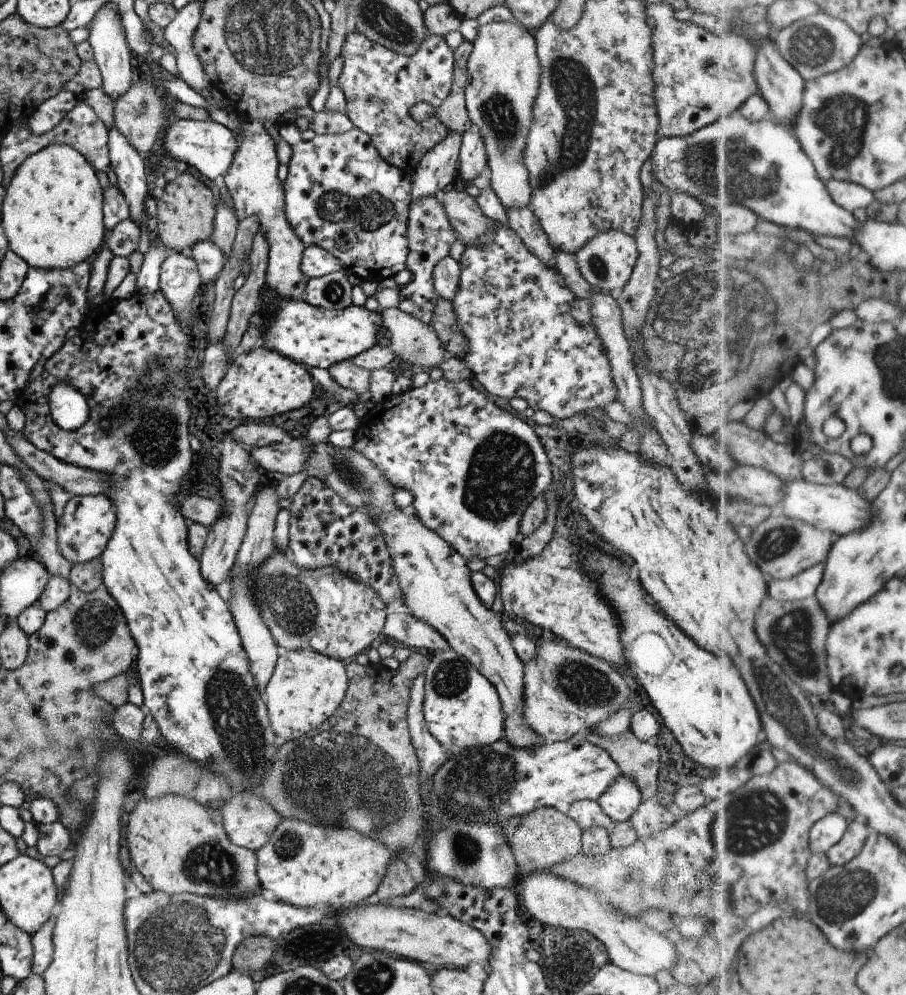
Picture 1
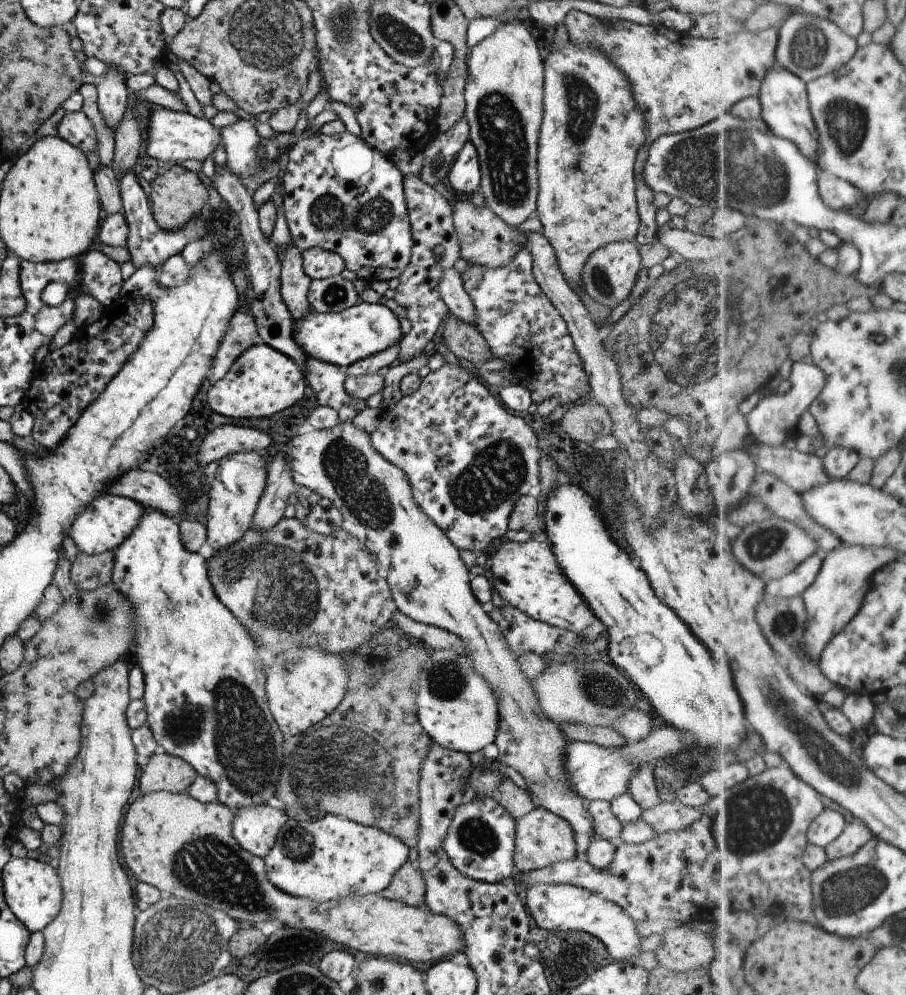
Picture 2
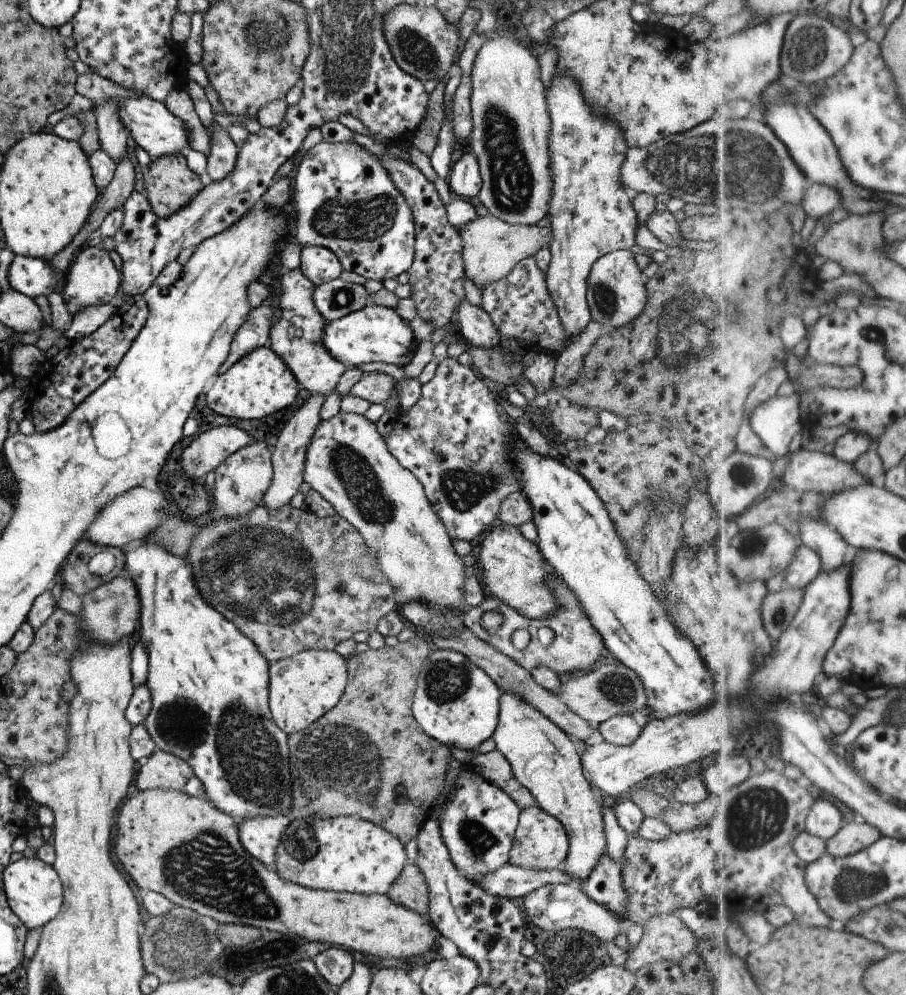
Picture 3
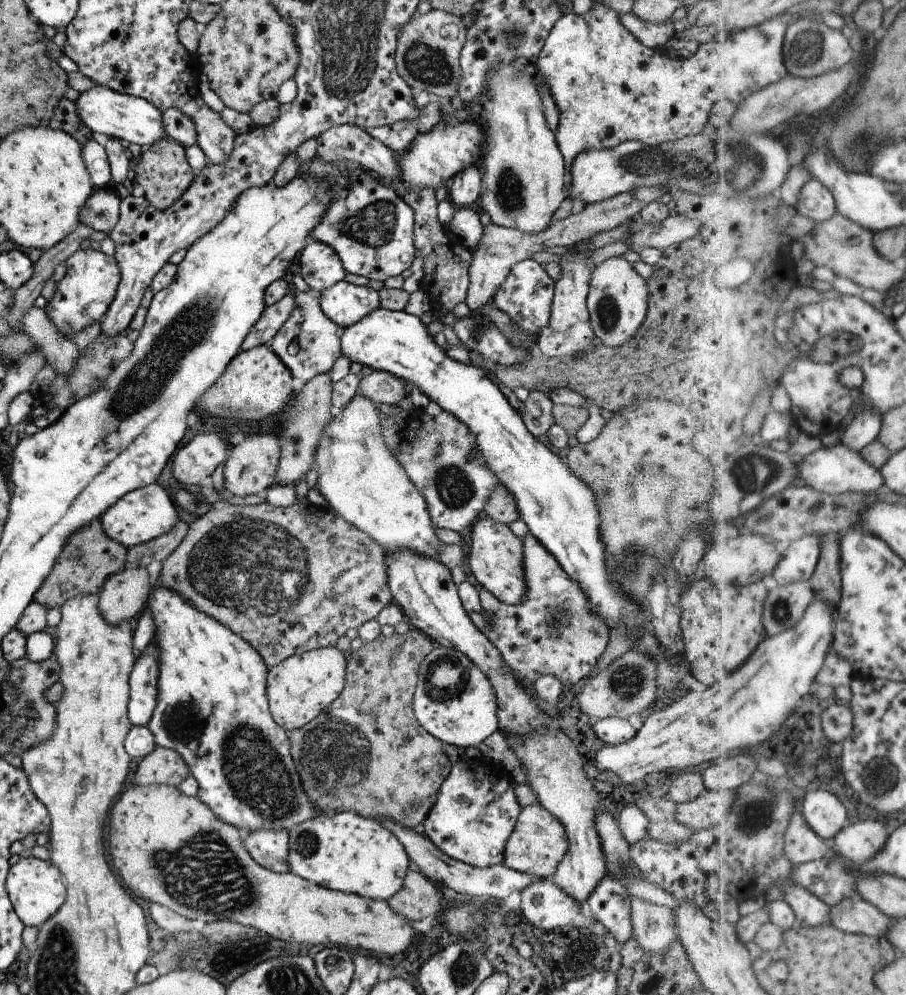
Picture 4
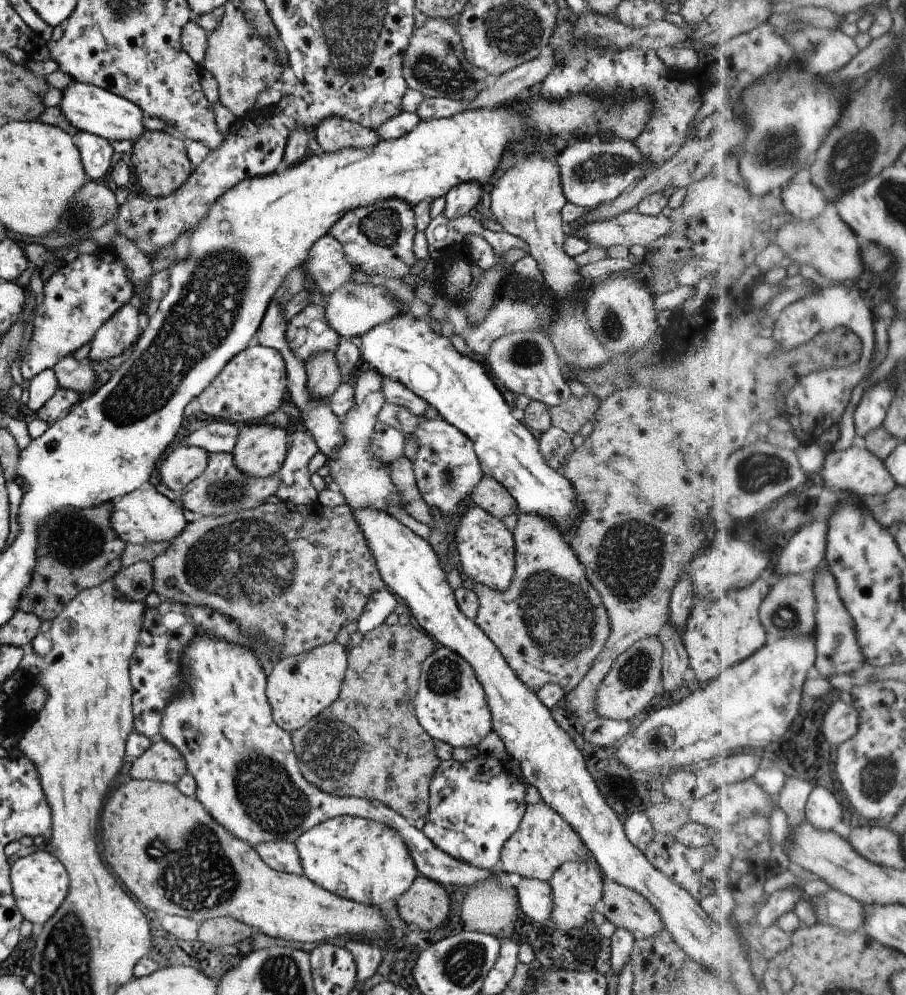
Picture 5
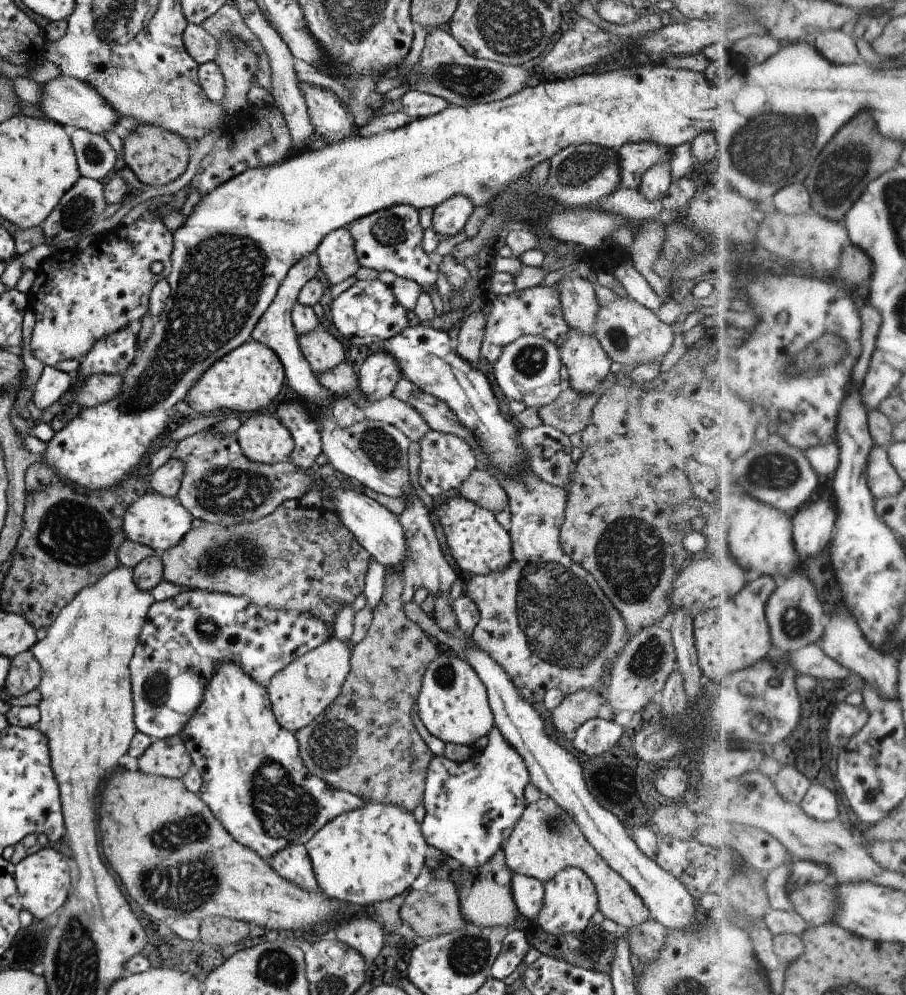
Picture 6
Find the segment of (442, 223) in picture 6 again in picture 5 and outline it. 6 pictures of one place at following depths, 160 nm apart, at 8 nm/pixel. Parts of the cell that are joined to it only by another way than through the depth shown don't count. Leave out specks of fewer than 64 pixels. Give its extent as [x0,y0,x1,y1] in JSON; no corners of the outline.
[443,183,481,219]

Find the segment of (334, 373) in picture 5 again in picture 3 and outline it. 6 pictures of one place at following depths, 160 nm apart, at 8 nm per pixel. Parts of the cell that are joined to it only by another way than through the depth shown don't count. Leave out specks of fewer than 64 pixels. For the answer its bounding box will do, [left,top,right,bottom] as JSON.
[262,394,324,509]

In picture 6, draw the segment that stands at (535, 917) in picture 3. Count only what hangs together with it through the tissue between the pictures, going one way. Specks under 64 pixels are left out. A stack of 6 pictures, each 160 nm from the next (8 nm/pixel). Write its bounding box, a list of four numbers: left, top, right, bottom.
[510,872,543,917]

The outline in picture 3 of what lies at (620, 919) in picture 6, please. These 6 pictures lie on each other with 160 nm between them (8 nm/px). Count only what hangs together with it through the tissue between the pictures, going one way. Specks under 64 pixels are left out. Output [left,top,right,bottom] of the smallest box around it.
[508,804,697,974]

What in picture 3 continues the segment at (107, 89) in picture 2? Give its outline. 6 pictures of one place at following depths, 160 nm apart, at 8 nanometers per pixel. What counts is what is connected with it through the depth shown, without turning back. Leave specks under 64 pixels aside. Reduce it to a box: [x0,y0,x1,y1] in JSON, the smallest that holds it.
[93,99,128,163]

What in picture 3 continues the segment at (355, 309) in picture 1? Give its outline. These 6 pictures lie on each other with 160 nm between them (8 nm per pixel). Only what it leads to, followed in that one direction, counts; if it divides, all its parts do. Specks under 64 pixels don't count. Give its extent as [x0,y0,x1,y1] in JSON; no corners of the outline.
[322,305,418,369]

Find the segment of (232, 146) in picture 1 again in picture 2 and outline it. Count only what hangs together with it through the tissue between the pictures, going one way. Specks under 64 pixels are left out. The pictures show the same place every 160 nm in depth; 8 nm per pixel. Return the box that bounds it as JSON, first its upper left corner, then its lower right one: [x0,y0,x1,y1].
[146,108,221,165]

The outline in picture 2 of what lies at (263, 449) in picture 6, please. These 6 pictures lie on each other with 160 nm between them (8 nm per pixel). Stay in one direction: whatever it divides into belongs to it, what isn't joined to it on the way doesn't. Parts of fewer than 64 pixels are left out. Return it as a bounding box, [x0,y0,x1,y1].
[206,451,268,553]

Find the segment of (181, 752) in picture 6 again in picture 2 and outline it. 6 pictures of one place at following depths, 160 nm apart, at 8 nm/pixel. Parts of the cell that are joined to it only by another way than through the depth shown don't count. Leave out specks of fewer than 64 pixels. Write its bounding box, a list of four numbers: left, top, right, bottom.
[137,753,197,795]

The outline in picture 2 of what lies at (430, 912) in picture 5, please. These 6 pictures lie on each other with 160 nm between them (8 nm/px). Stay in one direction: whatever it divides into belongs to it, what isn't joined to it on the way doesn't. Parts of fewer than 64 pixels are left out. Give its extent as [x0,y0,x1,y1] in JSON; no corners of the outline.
[379,860,425,907]

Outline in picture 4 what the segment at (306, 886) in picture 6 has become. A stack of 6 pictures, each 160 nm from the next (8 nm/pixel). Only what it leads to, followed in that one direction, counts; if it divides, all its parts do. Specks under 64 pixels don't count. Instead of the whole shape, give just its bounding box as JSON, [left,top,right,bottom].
[243,827,288,873]

